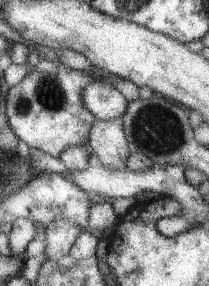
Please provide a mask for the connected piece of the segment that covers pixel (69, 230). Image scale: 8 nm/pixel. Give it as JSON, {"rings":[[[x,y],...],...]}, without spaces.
{"rings":[[[59,219],[50,223],[45,228],[47,258],[55,261],[64,255],[68,255],[82,231],[78,225],[70,220]]]}

